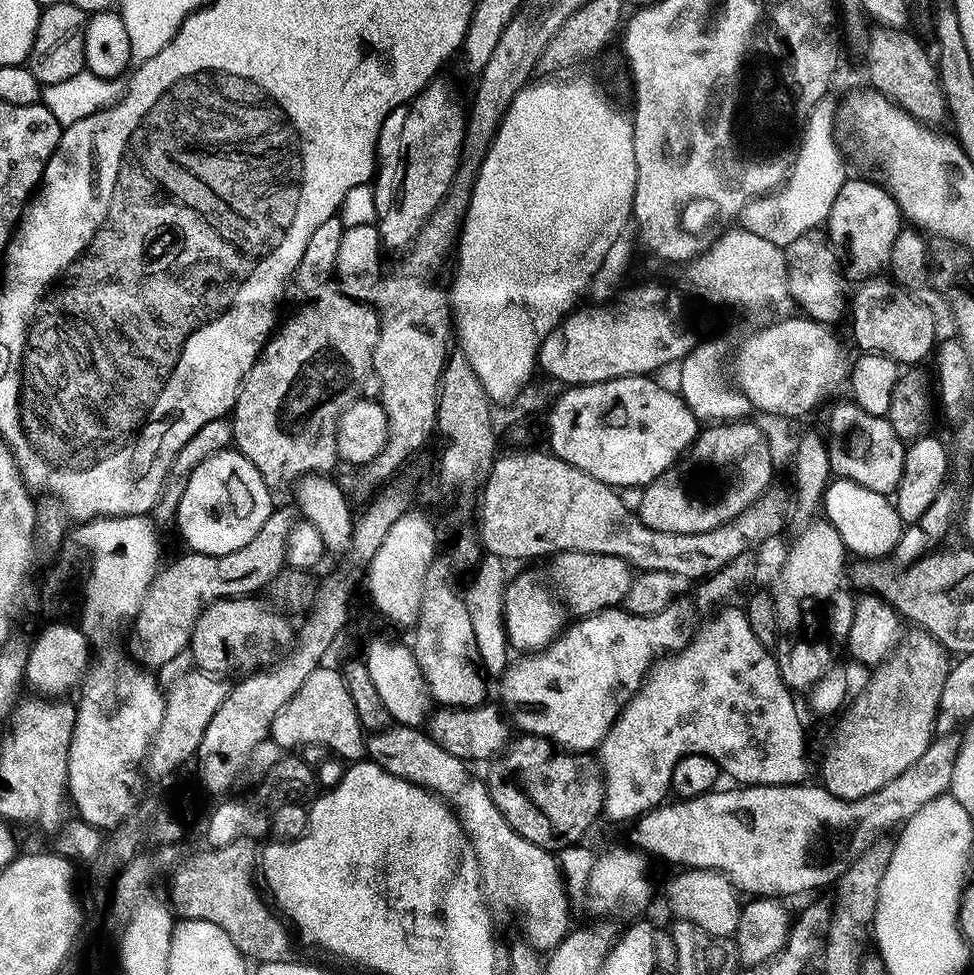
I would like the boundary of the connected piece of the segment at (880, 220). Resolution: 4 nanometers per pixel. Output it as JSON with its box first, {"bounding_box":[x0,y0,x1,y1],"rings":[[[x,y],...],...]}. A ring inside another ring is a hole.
{"bounding_box":[826,180,902,278],"rings":[[[868,180],[844,181],[829,212],[826,232],[831,243],[852,263],[852,272],[859,278],[876,278],[883,268],[892,263],[892,254],[896,251],[896,239],[902,227],[900,207],[887,188]]]}

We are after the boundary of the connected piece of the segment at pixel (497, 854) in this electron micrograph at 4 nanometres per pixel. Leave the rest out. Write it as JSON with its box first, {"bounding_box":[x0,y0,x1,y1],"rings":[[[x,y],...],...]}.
{"bounding_box":[364,722,572,950],"rings":[[[395,722],[383,728],[381,732],[371,733],[364,741],[364,750],[367,759],[382,770],[394,774],[411,784],[417,784],[439,796],[460,819],[462,830],[468,835],[468,841],[476,852],[480,878],[484,886],[484,895],[493,909],[505,908],[506,911],[521,912],[524,915],[524,932],[527,943],[537,950],[551,950],[566,939],[572,924],[572,904],[568,901],[568,888],[565,873],[561,865],[556,865],[557,857],[544,848],[534,846],[534,842],[526,842],[509,824],[506,818],[494,806],[494,798],[490,798],[488,785],[471,772],[469,765],[459,760],[454,754],[447,752],[442,746],[432,741],[427,731],[410,724],[397,724]]]}

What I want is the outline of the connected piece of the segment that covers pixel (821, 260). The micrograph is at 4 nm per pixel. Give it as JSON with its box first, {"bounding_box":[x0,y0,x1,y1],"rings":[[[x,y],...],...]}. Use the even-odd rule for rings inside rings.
{"bounding_box":[786,231,850,325],"rings":[[[823,231],[802,234],[786,248],[788,257],[788,295],[801,308],[803,315],[819,324],[835,325],[835,320],[845,319],[850,308],[850,288],[840,269],[841,257]]]}

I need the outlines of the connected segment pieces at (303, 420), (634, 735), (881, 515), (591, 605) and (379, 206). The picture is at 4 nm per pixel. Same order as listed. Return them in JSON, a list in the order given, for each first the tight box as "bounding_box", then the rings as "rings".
[{"bounding_box":[230,290,380,489],"rings":[[[332,290],[322,296],[317,296],[305,308],[300,308],[288,321],[281,323],[273,331],[269,341],[260,350],[260,356],[250,366],[250,370],[240,383],[240,393],[236,395],[236,407],[230,413],[232,439],[236,451],[241,452],[250,460],[262,474],[262,478],[268,483],[269,489],[284,488],[295,485],[301,477],[308,473],[331,473],[331,468],[338,464],[336,455],[336,421],[346,411],[358,392],[358,385],[363,376],[369,375],[372,366],[374,346],[378,346],[378,334],[380,333],[380,314],[371,303],[345,295],[343,291]]]},{"bounding_box":[598,607,809,822],"rings":[[[743,607],[724,608],[717,616],[710,617],[699,628],[700,625],[691,633],[688,643],[683,648],[671,654],[665,654],[653,663],[652,667],[648,669],[648,675],[644,677],[640,689],[632,695],[630,702],[618,714],[618,718],[612,723],[606,734],[606,738],[600,743],[598,763],[600,774],[604,777],[603,815],[605,817],[609,816],[612,820],[635,822],[647,812],[653,812],[660,807],[669,799],[674,766],[678,766],[681,758],[690,754],[706,754],[710,758],[714,758],[714,762],[719,766],[721,773],[727,779],[729,776],[732,782],[740,786],[749,784],[802,784],[809,779],[808,744],[804,741],[804,724],[800,721],[800,712],[796,709],[795,698],[797,697],[793,690],[784,684],[782,674],[779,673],[778,662],[775,655],[770,651],[769,645],[758,642],[754,630],[750,630],[747,611]]]},{"bounding_box":[822,479,902,562],"rings":[[[833,479],[824,492],[822,512],[826,519],[838,530],[847,551],[856,558],[863,558],[868,562],[876,562],[881,558],[888,558],[895,553],[902,521],[896,513],[895,503],[882,494],[874,494],[874,490],[866,490],[852,480]]]},{"bounding_box":[547,552,634,618],"rings":[[[557,552],[551,557],[550,563],[552,565],[548,568],[547,579],[555,595],[559,597],[569,613],[577,612],[575,615],[580,618],[623,605],[634,579],[632,565],[627,564],[622,558],[614,558],[606,554]]]},{"bounding_box":[372,78,466,250],"rings":[[[437,78],[426,85],[407,105],[404,114],[396,133],[389,140],[387,137],[379,149],[378,167],[374,177],[376,189],[372,192],[372,204],[376,207],[377,216],[374,223],[380,229],[380,238],[385,249],[403,250],[419,234],[430,214],[448,192],[448,187],[456,176],[456,169],[460,167],[460,150],[464,147],[466,116],[462,108],[460,112],[459,102],[452,100],[452,88],[443,78]]]}]

